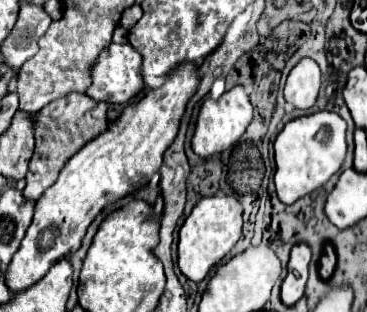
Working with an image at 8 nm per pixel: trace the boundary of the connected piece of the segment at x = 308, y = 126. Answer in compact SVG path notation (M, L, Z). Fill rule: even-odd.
M316 112L310 116L296 118L284 126L284 130L274 140L274 158L276 158L274 184L276 184L276 194L280 202L294 204L302 196L314 192L316 188L328 182L328 178L344 162L344 156L346 156L344 136L346 136L346 122L334 112ZM322 126L328 126L332 130L332 136L328 142L320 142L316 138Z

